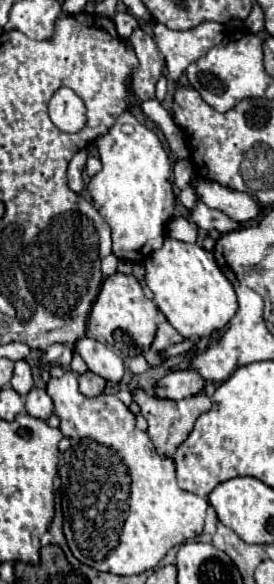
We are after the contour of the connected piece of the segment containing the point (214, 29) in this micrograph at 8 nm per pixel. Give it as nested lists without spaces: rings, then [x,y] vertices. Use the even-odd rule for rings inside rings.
[[[152,20],[150,28],[158,50],[166,60],[166,70],[168,70],[166,76],[174,82],[182,78],[190,62],[204,56],[210,48],[220,44],[224,38],[224,26],[218,22],[200,24],[194,30],[186,30],[186,32],[176,32]]]

